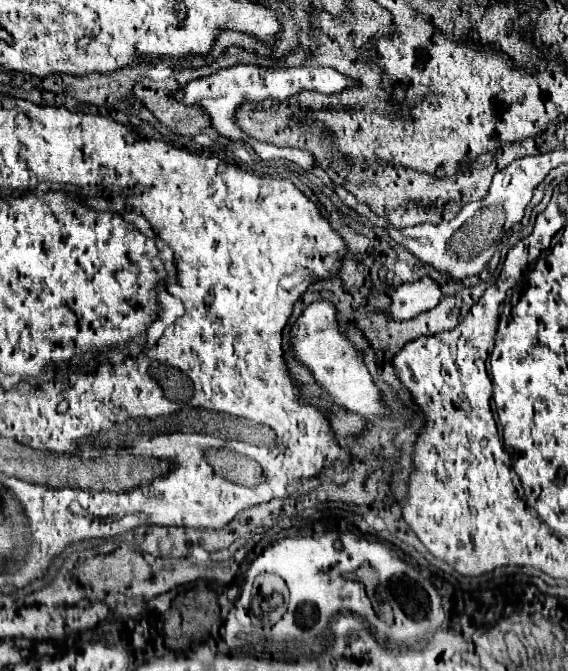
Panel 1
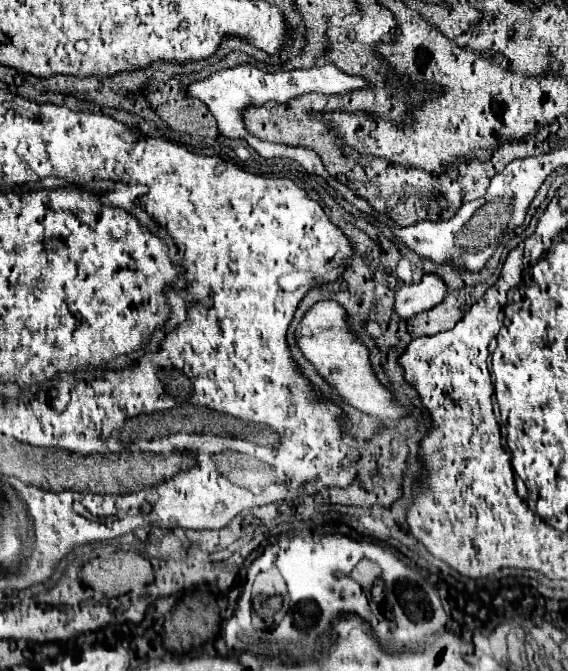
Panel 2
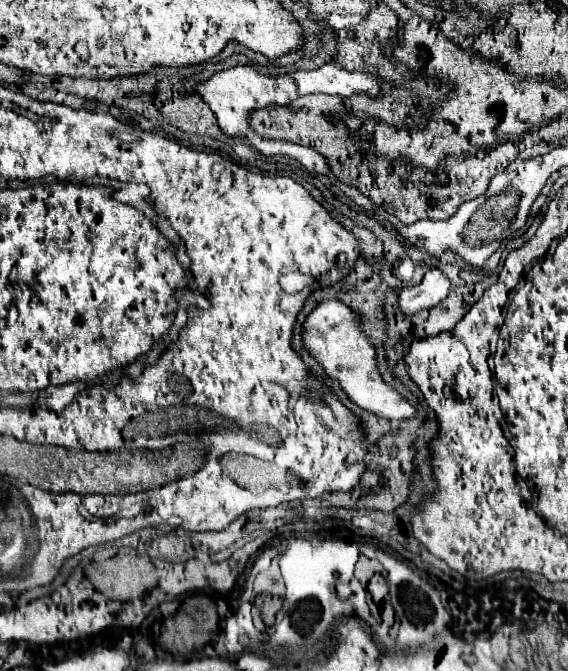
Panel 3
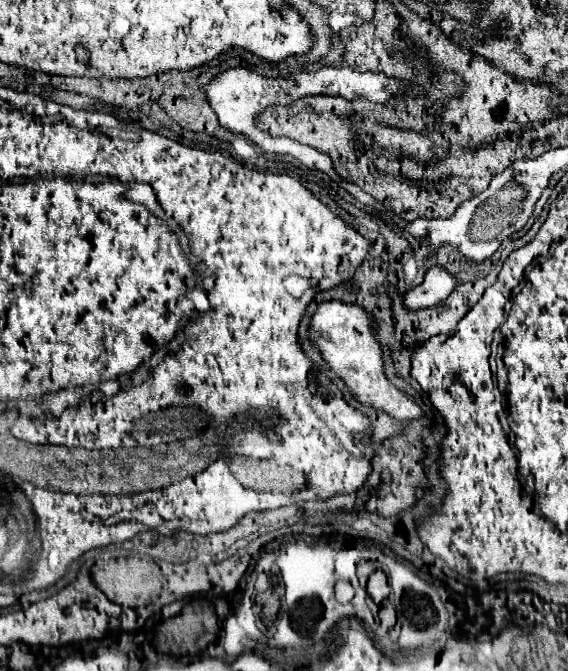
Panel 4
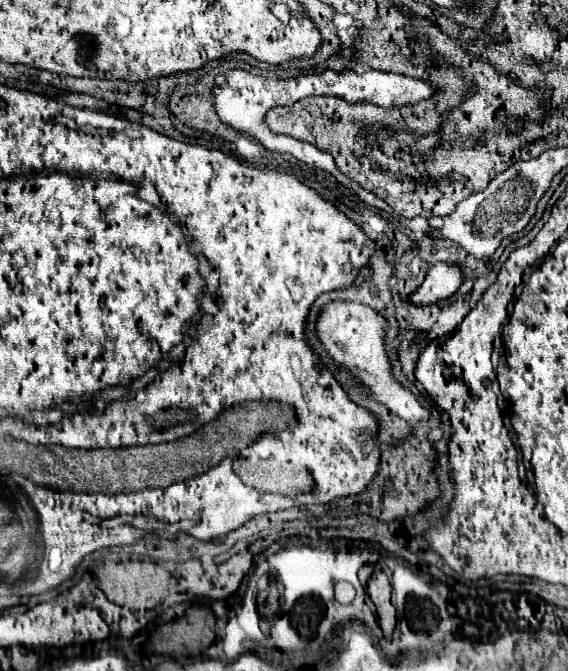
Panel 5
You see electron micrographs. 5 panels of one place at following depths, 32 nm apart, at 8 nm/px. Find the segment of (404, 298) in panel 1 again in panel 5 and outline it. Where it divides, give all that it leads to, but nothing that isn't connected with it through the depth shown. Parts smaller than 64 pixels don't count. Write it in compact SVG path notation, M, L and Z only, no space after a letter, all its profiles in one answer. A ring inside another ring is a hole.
M436 262L430 266L424 284L412 294L414 304L432 304L436 300L444 300L462 286L464 272L460 264L452 262Z

